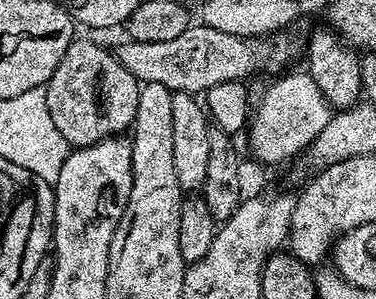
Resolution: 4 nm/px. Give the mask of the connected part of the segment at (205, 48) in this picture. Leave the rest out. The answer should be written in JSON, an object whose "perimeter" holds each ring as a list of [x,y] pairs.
{"perimeter":[[[201,22],[191,23],[184,34],[179,34],[169,42],[136,42],[130,40],[122,49],[117,49],[116,55],[120,63],[130,71],[142,84],[160,82],[160,86],[170,89],[171,92],[188,92],[191,94],[205,94],[212,86],[220,86],[220,82],[229,80],[249,81],[249,76],[257,72],[281,73],[286,63],[294,56],[294,44],[286,34],[268,36],[237,36],[224,34],[224,30],[212,30]]]}

